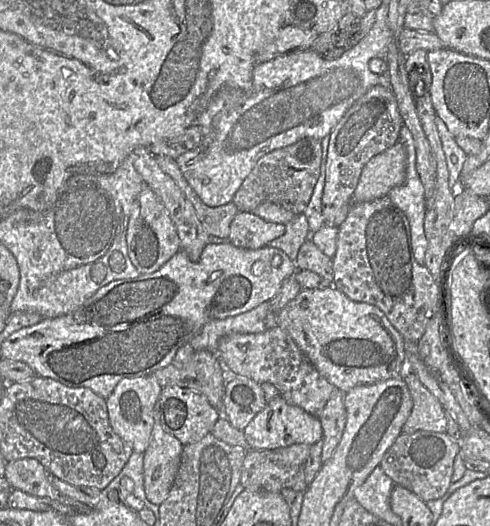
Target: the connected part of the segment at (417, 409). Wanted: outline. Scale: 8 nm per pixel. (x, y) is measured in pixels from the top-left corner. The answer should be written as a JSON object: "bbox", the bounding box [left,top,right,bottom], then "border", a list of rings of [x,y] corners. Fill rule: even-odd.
{"bbox":[402,370,447,434],"border":[[[405,370],[403,379],[411,394],[413,407],[402,427],[402,434],[417,431],[446,433],[447,418],[438,399],[422,384],[413,371]]]}

